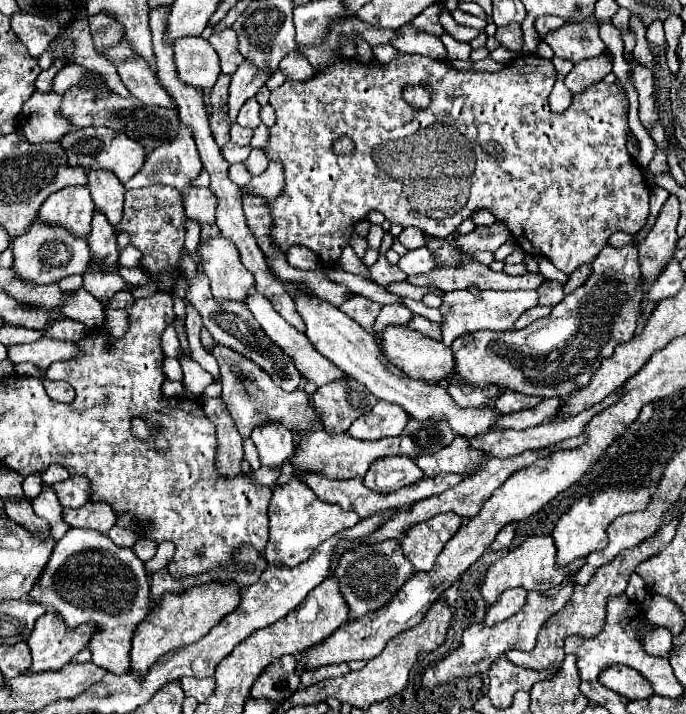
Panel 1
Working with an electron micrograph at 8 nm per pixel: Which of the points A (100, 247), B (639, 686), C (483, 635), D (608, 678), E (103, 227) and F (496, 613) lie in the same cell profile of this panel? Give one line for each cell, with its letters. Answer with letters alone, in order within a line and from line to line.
A E
B D
C
F

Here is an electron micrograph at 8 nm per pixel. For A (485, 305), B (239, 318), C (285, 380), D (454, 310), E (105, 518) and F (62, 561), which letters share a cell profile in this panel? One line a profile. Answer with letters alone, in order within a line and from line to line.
A D
B C
E
F

